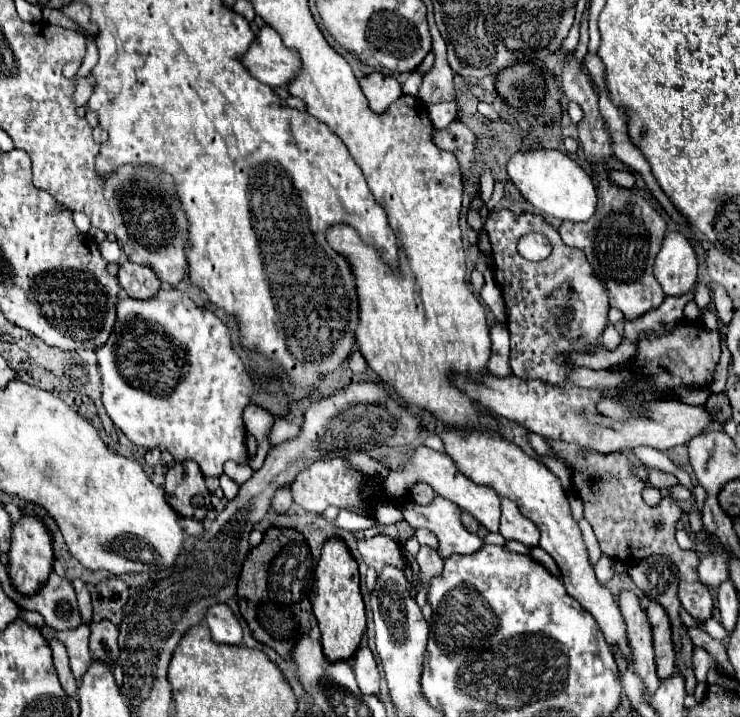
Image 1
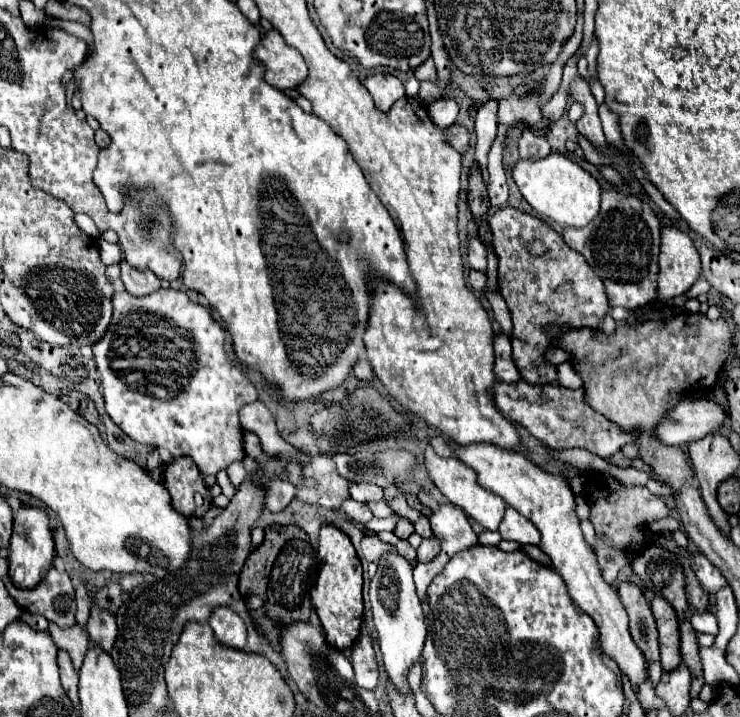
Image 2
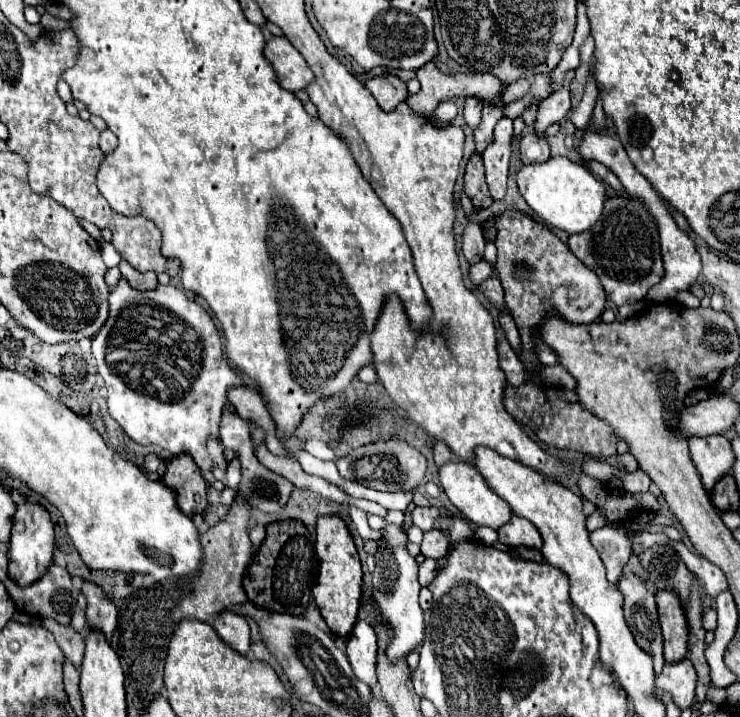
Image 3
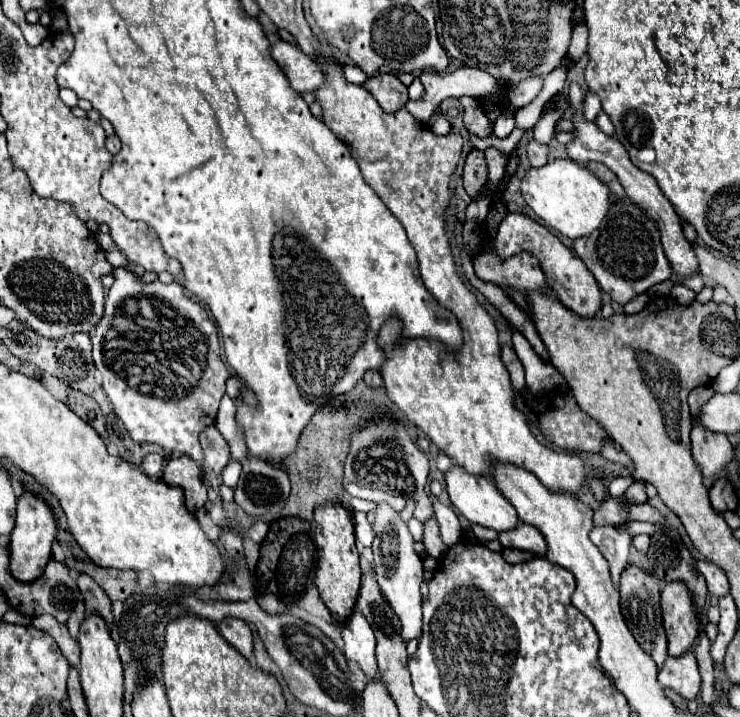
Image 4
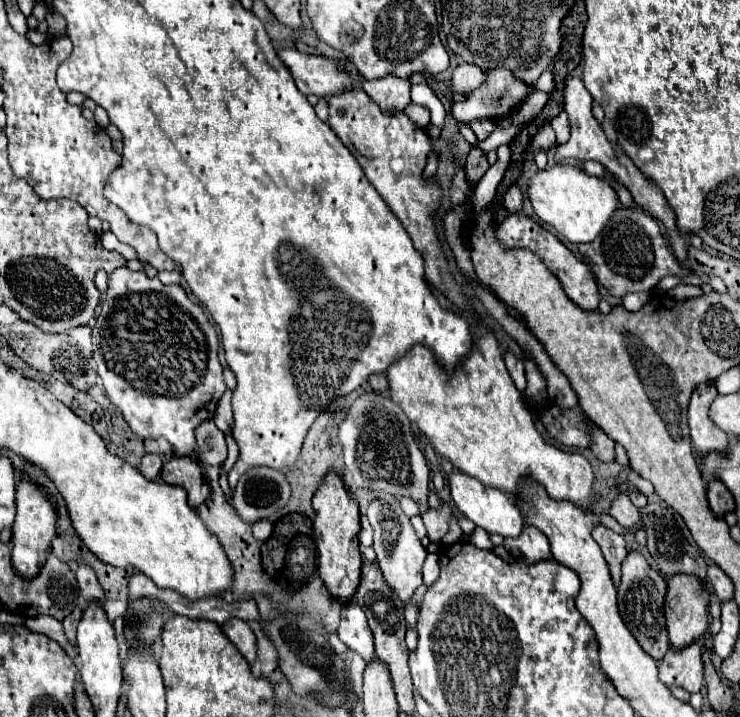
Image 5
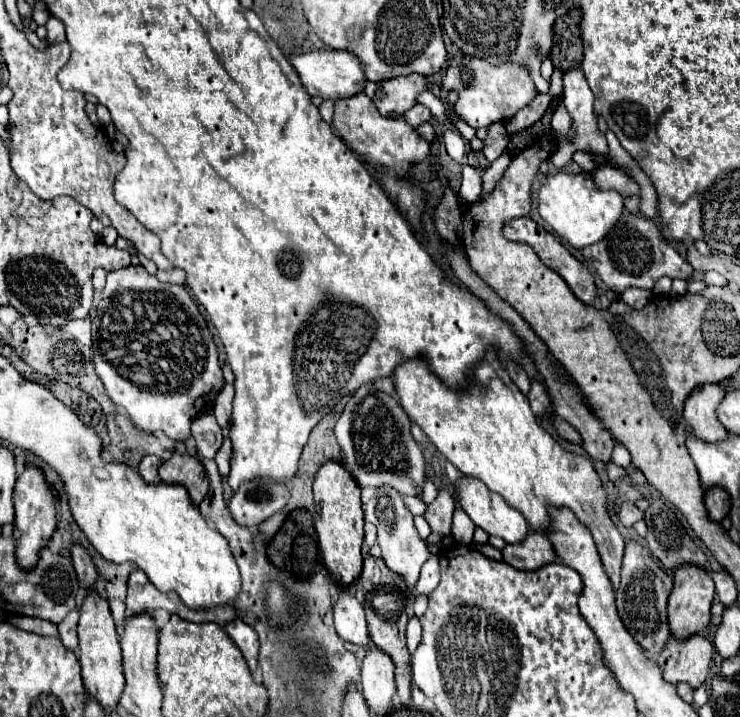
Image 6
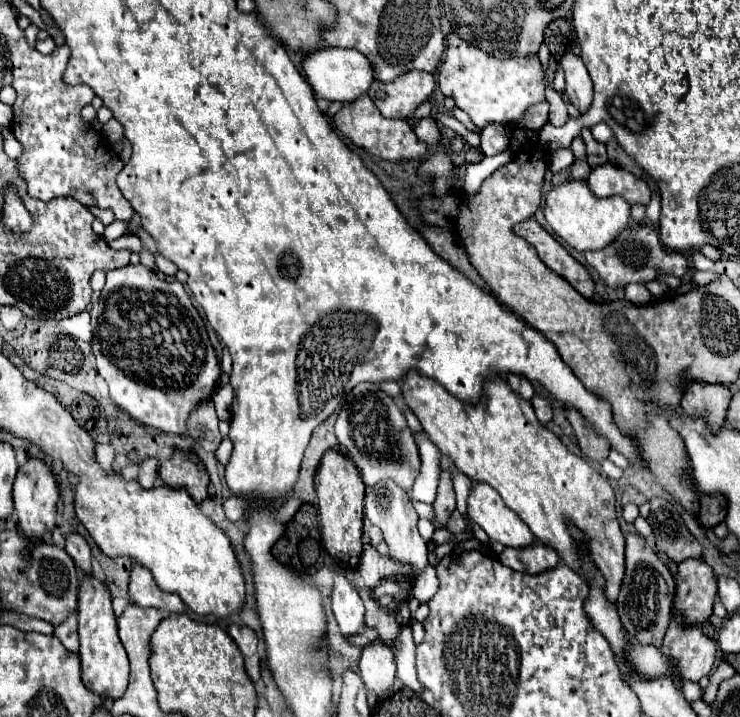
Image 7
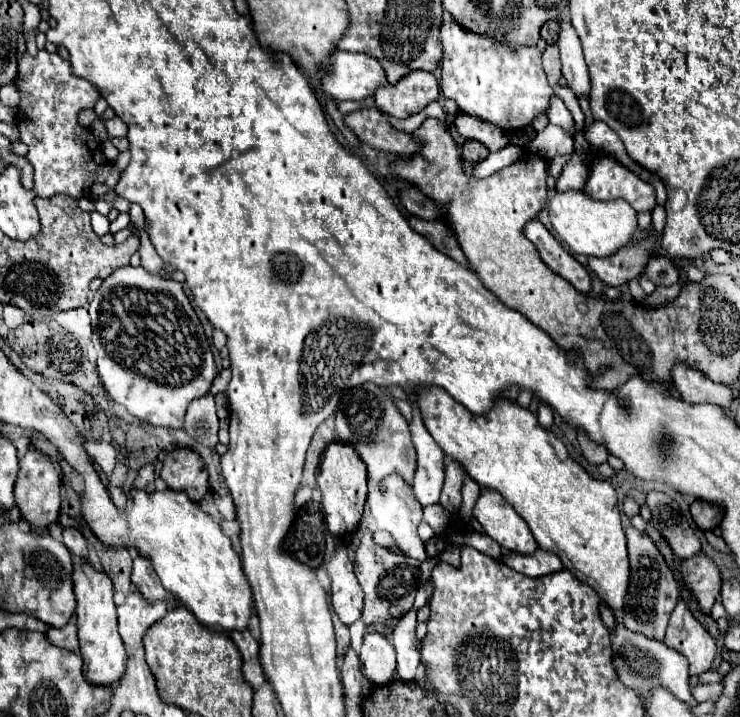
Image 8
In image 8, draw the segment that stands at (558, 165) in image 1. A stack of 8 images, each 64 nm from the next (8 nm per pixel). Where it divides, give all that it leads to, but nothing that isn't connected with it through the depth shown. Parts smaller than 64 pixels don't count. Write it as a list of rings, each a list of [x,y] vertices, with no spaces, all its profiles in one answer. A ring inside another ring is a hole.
[[[572,190],[568,194],[556,194],[548,202],[548,214],[554,230],[570,246],[570,250],[574,250],[576,254],[584,254],[588,258],[590,256],[608,258],[616,254],[620,248],[628,246],[634,240],[634,234],[638,230],[638,212],[632,210],[628,202],[624,200],[598,202],[582,192]]]

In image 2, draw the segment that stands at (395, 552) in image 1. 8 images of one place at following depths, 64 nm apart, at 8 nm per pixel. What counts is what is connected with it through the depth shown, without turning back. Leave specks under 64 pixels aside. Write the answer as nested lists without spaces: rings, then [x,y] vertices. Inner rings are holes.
[[[368,538],[368,540],[362,540],[362,552],[366,556],[368,562],[378,562],[382,552],[390,550],[392,546],[390,544],[384,544],[380,538]]]

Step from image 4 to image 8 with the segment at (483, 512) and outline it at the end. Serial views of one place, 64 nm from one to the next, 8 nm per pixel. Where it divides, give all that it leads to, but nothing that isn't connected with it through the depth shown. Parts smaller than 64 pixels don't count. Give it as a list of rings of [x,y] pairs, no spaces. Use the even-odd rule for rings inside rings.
[[[482,490],[474,516],[502,548],[516,554],[534,554],[538,544],[526,524],[526,520],[494,490]]]

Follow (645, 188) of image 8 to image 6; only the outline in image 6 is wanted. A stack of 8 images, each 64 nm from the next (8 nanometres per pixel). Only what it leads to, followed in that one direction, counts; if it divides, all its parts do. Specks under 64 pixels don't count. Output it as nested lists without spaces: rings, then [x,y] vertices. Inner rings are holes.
[[[610,164],[594,170],[592,180],[594,180],[596,190],[616,190],[622,196],[638,196],[640,194],[640,186],[628,174],[624,174],[624,170],[614,168]]]

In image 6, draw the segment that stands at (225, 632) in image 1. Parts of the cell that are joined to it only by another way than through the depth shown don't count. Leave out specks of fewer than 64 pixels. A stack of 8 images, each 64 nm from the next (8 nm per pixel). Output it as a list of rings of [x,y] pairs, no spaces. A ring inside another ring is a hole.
[[[234,618],[232,622],[226,624],[224,630],[236,642],[240,652],[244,654],[250,672],[254,672],[256,666],[258,666],[258,634],[254,632],[254,628],[250,628],[240,618]]]

